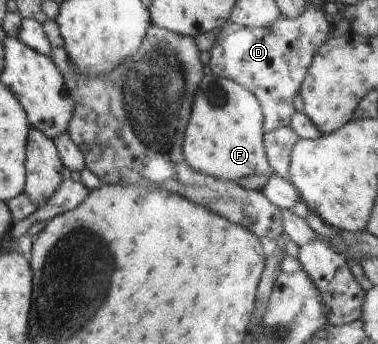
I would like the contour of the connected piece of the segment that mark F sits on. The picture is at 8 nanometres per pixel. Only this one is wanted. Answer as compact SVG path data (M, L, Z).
M208 74L194 93L193 106L183 136L182 154L198 172L218 180L236 182L252 175L273 175L264 148L264 115L257 98L236 81Z

